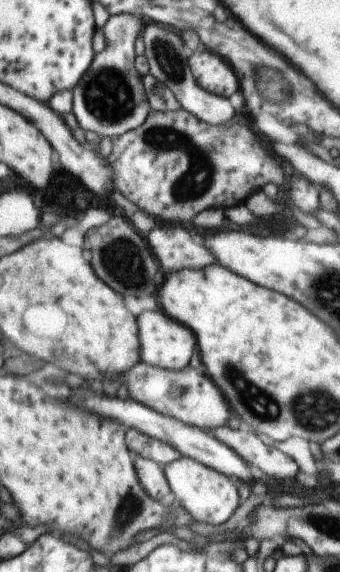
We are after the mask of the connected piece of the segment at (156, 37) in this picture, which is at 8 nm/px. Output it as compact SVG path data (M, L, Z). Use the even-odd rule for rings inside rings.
M148 22L143 26L141 41L144 45L145 64L148 73L171 91L182 110L187 110L187 113L209 125L227 123L235 115L235 109L231 107L231 103L226 97L209 93L195 83L187 64L192 51L183 43L178 31L161 24Z

